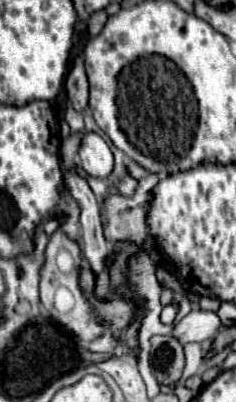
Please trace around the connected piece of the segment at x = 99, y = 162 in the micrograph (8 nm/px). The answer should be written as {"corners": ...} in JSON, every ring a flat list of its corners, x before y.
{"corners":[[86,133,82,137,82,145,80,145,78,155,82,161,82,169,90,177,106,179,112,173,112,167,114,167,112,151,110,151,108,143,98,133]]}

